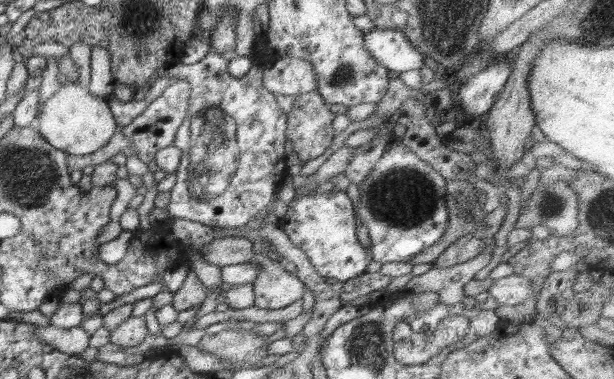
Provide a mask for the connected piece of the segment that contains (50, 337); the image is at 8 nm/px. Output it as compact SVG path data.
M53 325L37 326L34 335L42 343L48 344L69 356L78 356L89 347L89 333L81 326L72 329L57 328Z

